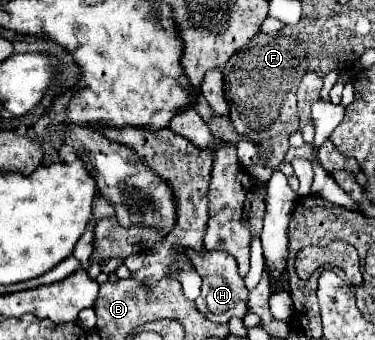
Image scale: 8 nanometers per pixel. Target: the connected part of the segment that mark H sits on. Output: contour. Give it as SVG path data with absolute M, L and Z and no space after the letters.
M186 249L186 253L192 257L192 263L196 265L196 271L202 277L202 293L196 299L198 311L214 323L228 323L228 319L232 319L232 317L242 319L250 307L248 307L248 289L244 287L244 281L238 275L236 259L224 251L192 253L192 249Z

